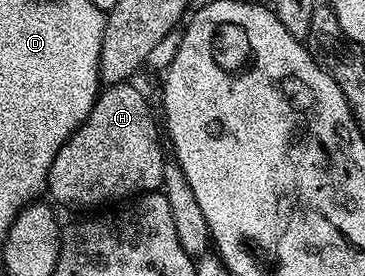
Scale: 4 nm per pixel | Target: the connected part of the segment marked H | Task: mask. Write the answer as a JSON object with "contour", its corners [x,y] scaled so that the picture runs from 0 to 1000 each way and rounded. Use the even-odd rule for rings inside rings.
{"contour":[[[345,293],[340,301],[312,301],[282,315],[258,366],[258,384],[244,406],[241,428],[200,478],[181,507],[175,529],[156,547],[153,572],[145,576],[142,601],[134,605],[134,645],[129,652],[129,699],[140,707],[159,736],[197,754],[247,754],[255,739],[279,739],[307,725],[340,725],[381,703],[397,703],[408,692],[430,692],[447,652],[447,601],[455,591],[455,569],[444,558],[444,529],[433,500],[438,493],[438,464],[427,457],[416,399],[389,341],[386,326],[373,315],[370,301]]]}

